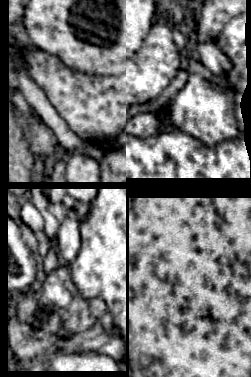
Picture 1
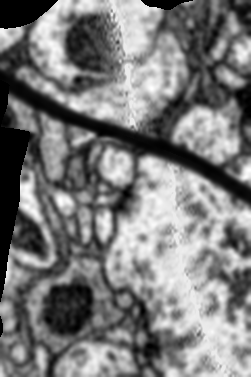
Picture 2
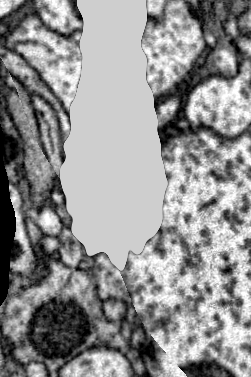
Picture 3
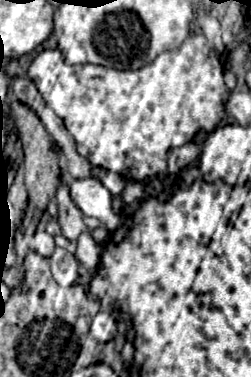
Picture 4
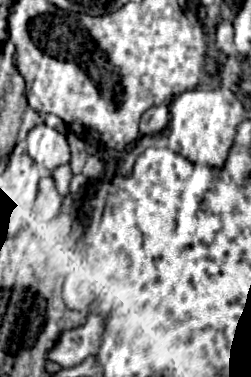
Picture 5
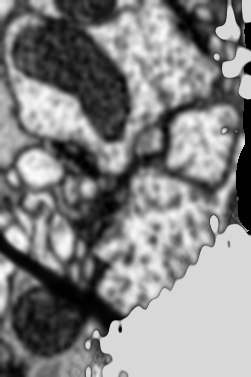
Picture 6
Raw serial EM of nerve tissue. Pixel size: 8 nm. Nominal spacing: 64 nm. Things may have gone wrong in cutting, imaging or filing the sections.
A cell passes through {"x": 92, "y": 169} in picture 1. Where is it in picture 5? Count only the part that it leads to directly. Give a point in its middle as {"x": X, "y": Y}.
{"x": 50, "y": 149}

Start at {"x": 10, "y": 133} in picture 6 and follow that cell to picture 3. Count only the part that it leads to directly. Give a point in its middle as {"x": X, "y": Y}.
{"x": 41, "y": 170}

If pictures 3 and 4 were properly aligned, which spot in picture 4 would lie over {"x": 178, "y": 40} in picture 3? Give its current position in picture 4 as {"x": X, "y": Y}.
{"x": 194, "y": 83}

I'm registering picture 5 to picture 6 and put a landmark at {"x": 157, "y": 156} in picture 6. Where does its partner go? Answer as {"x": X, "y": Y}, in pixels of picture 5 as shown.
{"x": 166, "y": 138}

